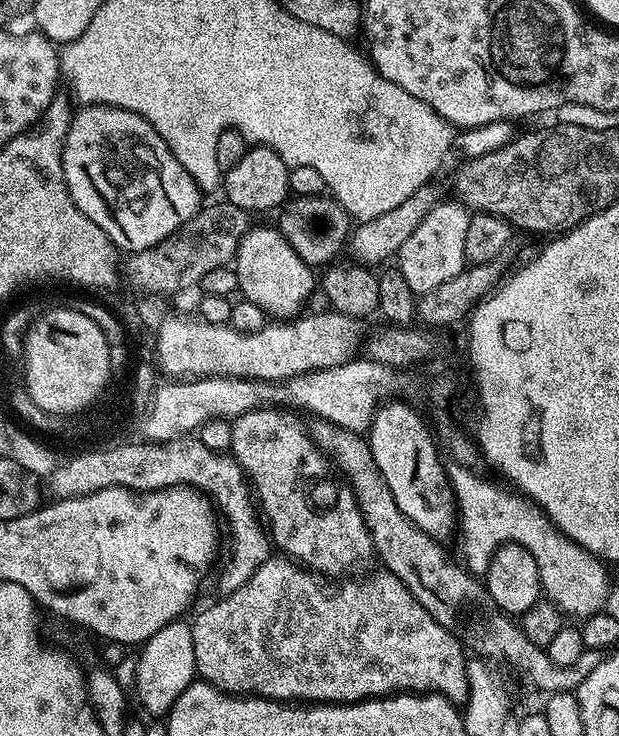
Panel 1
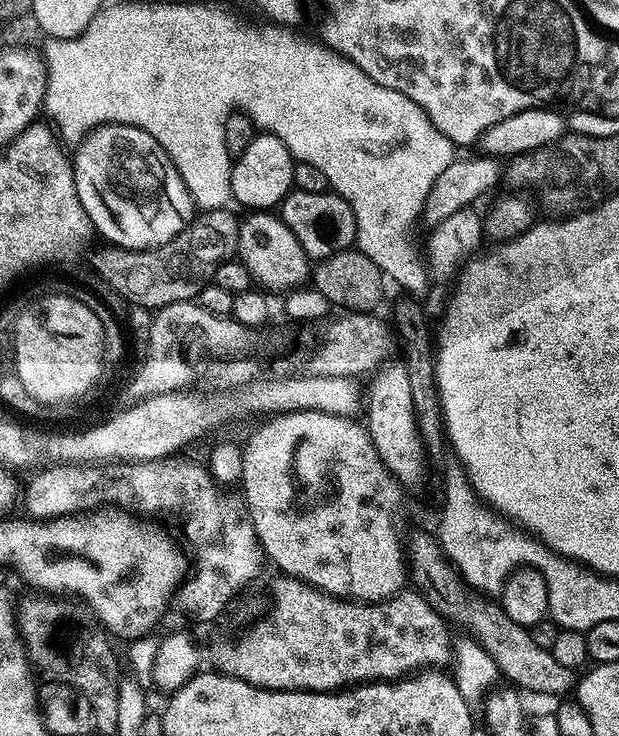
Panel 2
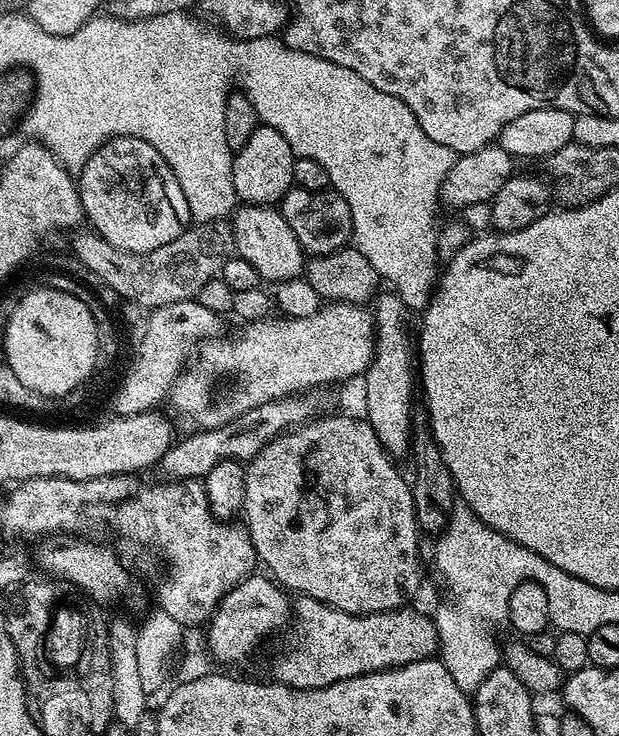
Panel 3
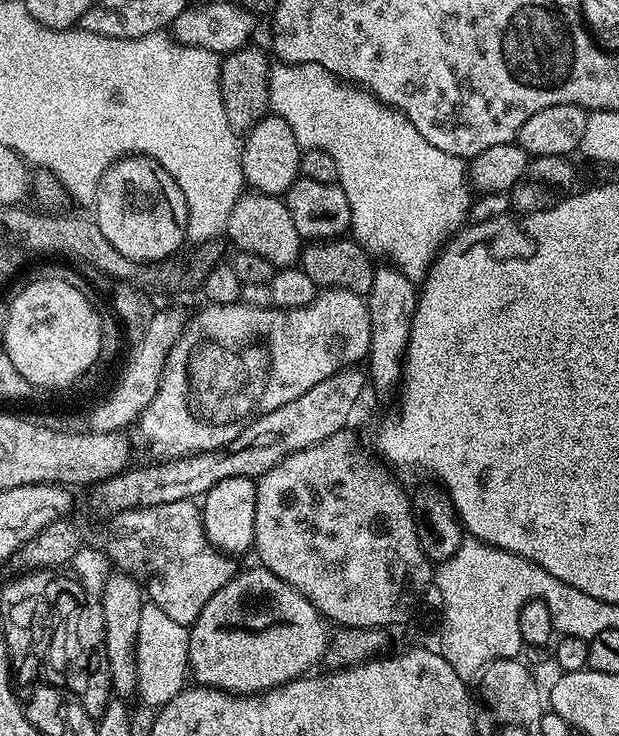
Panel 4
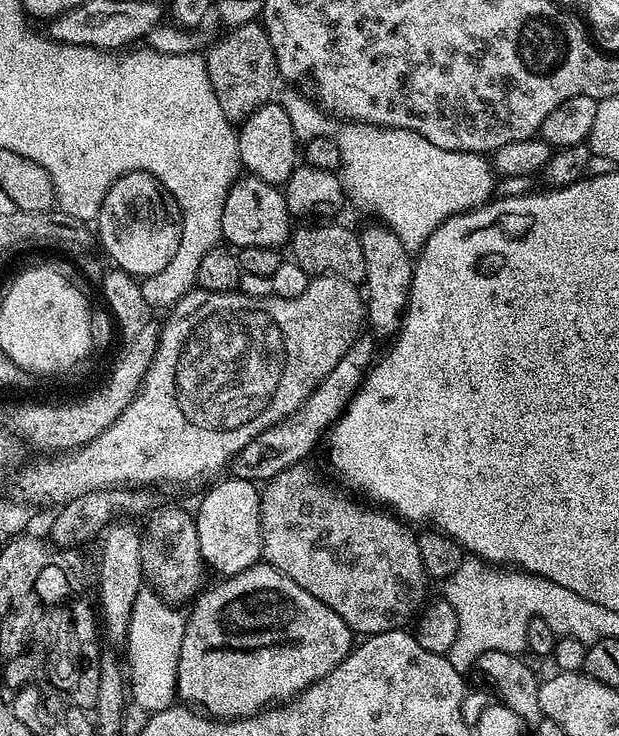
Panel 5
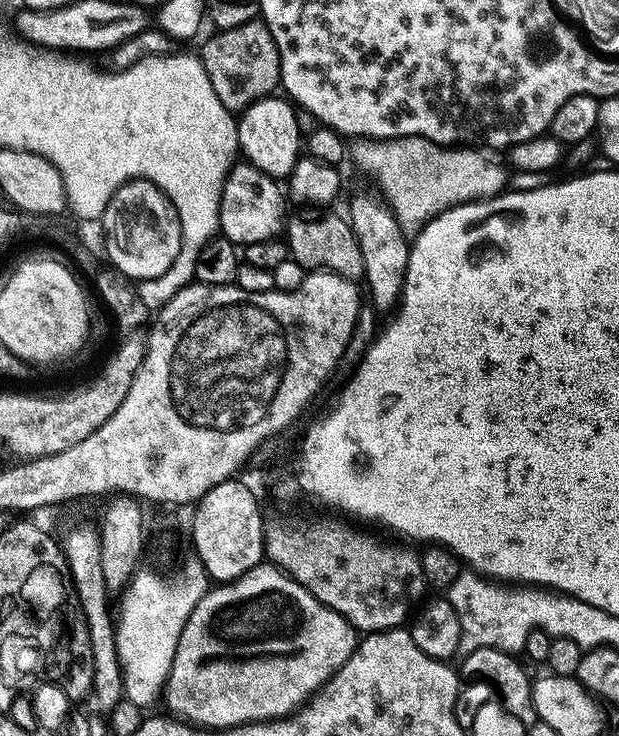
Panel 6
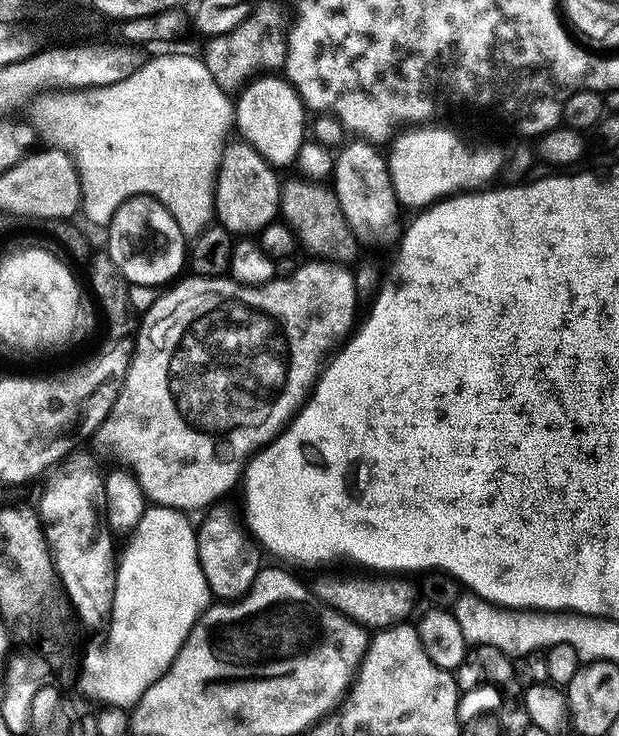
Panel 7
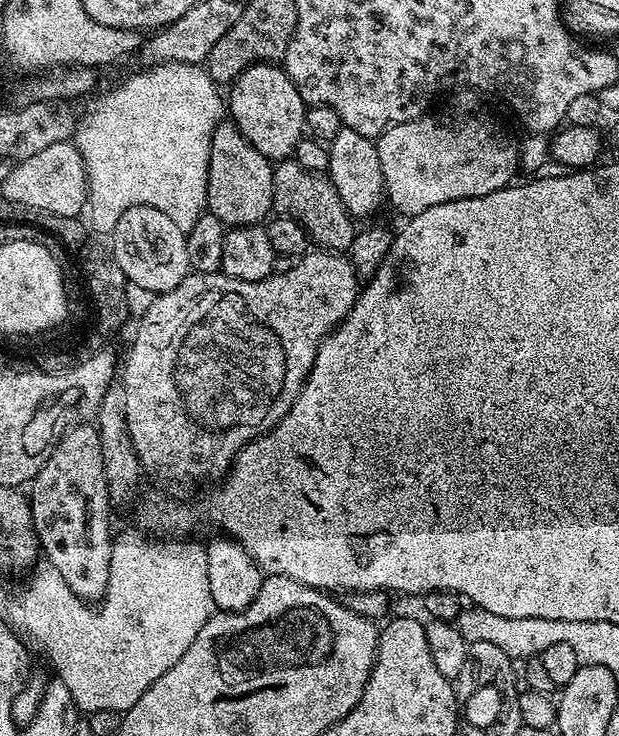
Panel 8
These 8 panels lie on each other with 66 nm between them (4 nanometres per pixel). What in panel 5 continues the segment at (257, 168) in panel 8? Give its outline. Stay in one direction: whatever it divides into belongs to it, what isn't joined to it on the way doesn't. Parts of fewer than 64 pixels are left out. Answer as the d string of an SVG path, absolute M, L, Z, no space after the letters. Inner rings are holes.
M251 174L241 175L232 183L222 206L222 237L229 245L237 249L246 246L280 248L289 243L293 231L293 217L288 215L286 198L277 185Z

